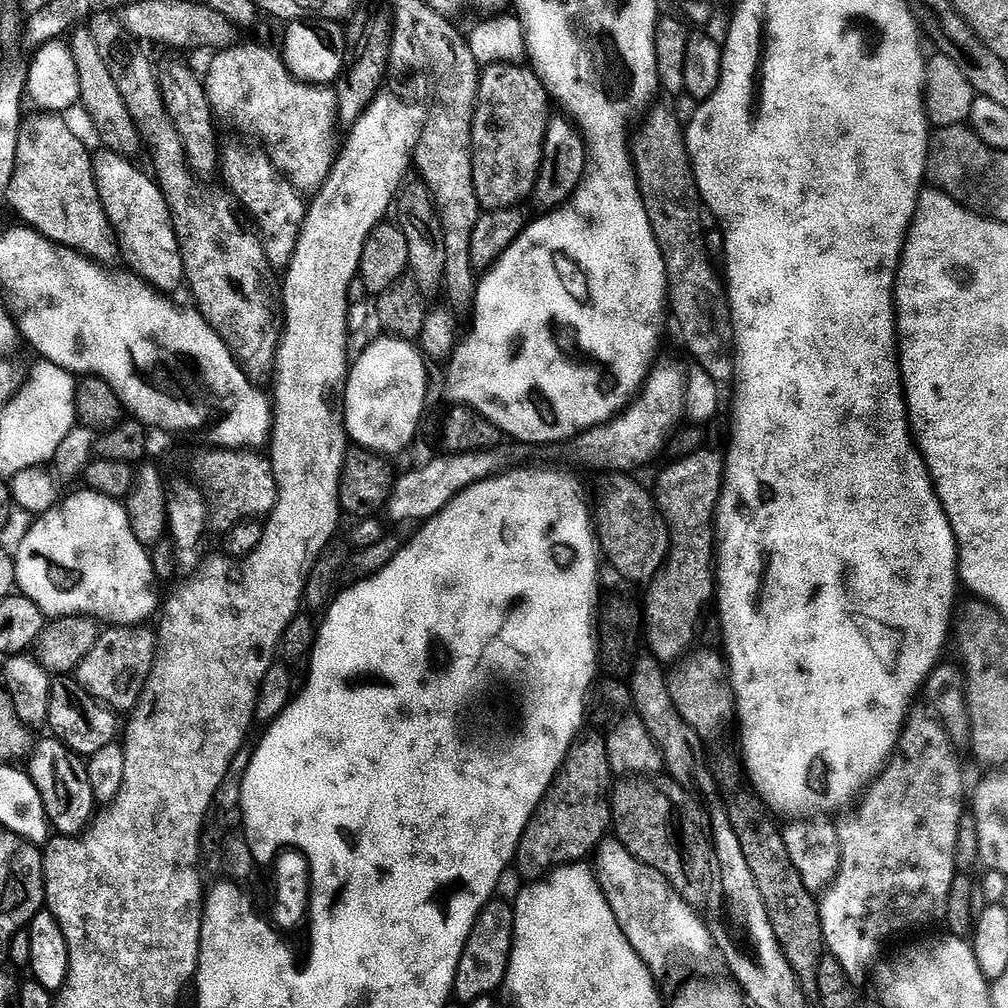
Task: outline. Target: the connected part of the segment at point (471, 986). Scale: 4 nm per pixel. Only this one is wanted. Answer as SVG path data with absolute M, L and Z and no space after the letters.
M500 898L493 899L478 914L474 926L470 930L470 938L466 938L466 946L462 950L462 958L458 962L456 981L452 983L455 999L460 999L464 1006L471 1006L478 998L492 996L499 988L505 987L508 979L508 963L512 957L512 939L514 938L514 918L512 917L513 905L503 904Z

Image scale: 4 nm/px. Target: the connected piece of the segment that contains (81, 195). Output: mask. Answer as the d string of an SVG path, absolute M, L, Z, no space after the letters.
M34 112L30 118L21 121L18 148L15 150L15 170L11 176L10 186L4 193L11 208L23 219L21 220L33 231L39 232L45 239L61 247L67 247L71 240L97 239L98 232L105 220L91 170L90 152L77 142L64 118L45 112Z

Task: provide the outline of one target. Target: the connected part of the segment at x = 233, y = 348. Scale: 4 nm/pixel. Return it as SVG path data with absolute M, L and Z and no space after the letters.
M124 56L111 58L110 67L135 131L144 139L144 148L156 171L152 171L154 179L168 204L184 264L186 288L192 291L192 300L204 315L204 324L228 348L246 378L254 385L267 383L276 366L282 328L264 285L264 245L244 232L232 209L233 197L220 188L207 188L204 185L207 183L202 182L188 164L183 140L160 93L157 69L148 64L131 64Z

